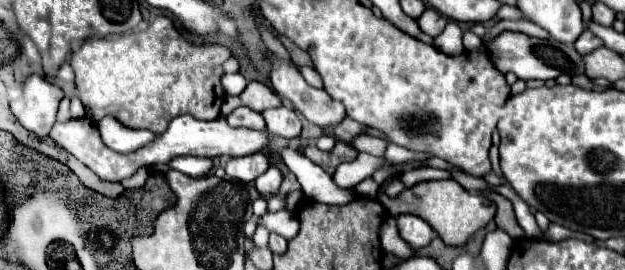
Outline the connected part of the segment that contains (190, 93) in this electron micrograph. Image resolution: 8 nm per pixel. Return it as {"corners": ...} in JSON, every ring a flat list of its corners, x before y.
{"corners":[[158,16,148,30,106,40,106,38,90,38,80,50,76,50,70,58,70,64,76,72,76,96,82,100,88,116,96,122,104,116,114,116,126,128,146,128,154,134,166,132,172,118,180,114,190,114,198,120,216,120,220,116,220,106,224,104,226,92,220,86,220,78,224,74,222,64,230,58,230,50,218,44,196,46,188,42,168,20,166,16]]}

